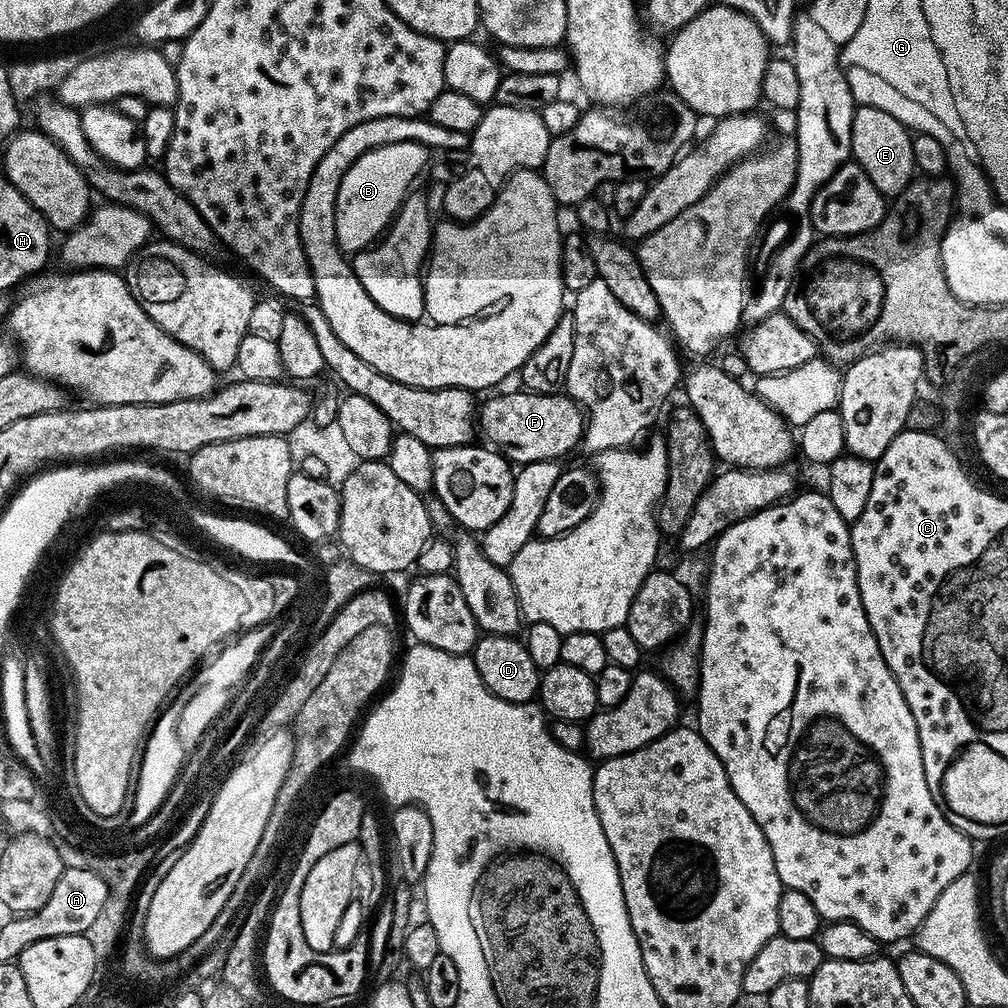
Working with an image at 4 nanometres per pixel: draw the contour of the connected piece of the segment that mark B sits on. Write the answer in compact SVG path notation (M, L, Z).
M403 140L372 148L347 168L335 200L335 236L342 252L355 254L367 249L385 231L409 193L410 184L429 165L430 155L425 143Z

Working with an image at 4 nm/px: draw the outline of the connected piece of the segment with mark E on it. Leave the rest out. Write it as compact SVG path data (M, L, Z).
M874 106L857 107L852 119L852 160L874 182L874 186L885 198L895 198L914 179L912 163L912 136L898 118L878 110Z

